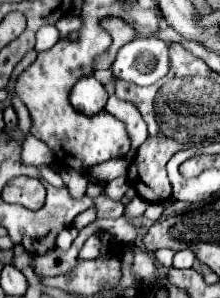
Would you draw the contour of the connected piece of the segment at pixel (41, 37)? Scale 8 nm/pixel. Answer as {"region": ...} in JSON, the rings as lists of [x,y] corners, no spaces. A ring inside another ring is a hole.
{"region":[[[47,25],[47,27],[41,27],[37,31],[37,45],[35,45],[35,51],[45,51],[49,47],[53,47],[55,43],[59,41],[59,31],[53,27],[53,25]]]}

